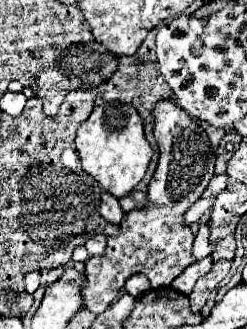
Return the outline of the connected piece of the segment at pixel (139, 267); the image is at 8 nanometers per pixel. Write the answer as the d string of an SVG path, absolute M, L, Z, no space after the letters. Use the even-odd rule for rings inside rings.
M175 101L157 103L155 111L155 137L159 143L159 163L153 179L147 187L147 199L143 207L133 209L121 221L121 233L107 237L107 247L99 257L91 257L85 263L85 281L81 285L83 309L103 313L117 293L125 287L125 281L137 273L143 273L155 289L169 287L189 265L195 263L191 255L193 231L183 221L185 211L203 195L207 183L213 177L215 153L203 127L199 127Z

